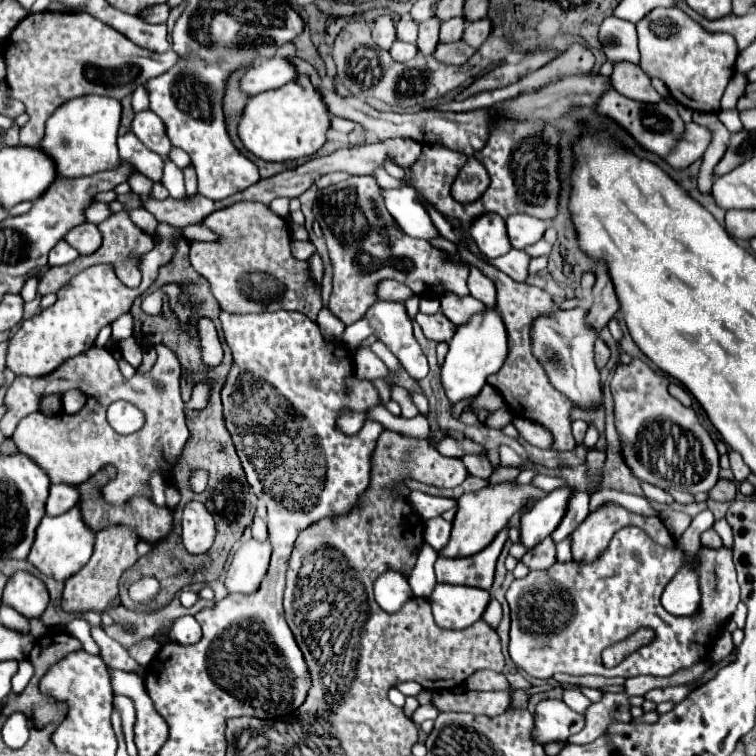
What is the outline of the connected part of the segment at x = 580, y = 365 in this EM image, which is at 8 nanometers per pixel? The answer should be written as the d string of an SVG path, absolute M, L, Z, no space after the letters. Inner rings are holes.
M580 307L568 311L552 311L550 315L538 315L532 321L532 353L542 369L546 369L554 389L570 397L578 409L594 411L602 405L602 383L592 353L592 345L598 333L584 325L584 315L586 311Z

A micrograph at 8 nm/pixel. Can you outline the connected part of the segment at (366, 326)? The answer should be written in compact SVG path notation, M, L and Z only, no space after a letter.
M378 301L376 305L370 307L370 311L360 319L356 321L354 325L346 327L344 331L344 345L354 351L358 347L358 343L370 335L376 335L378 341L382 341L402 363L402 367L408 371L408 375L416 381L424 379L428 375L428 361L426 361L426 355L422 353L422 347L418 345L414 333L412 333L412 321L404 309L404 303L392 303L392 301Z

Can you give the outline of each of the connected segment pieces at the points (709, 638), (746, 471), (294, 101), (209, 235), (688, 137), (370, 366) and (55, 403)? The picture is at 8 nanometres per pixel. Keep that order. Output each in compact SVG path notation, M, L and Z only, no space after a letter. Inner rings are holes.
M628 525L622 527L618 533L614 533L610 545L602 555L598 555L592 563L554 563L550 569L544 571L530 571L524 579L514 579L512 585L506 591L506 599L510 605L512 615L512 627L510 627L510 647L508 653L512 661L524 669L530 677L536 679L550 679L556 673L568 673L568 675L602 675L602 677L636 677L636 675L656 675L656 677L668 677L680 669L688 669L700 661L706 659L708 651L712 649L714 639L718 633L726 627L728 619L736 611L736 605L740 601L740 587L736 581L736 569L732 561L732 551L728 547L710 549L700 547L698 553L686 555L680 547L680 541L676 541L672 547L658 545L652 537L646 537L642 529ZM690 563L700 579L700 607L694 613L694 617L678 617L670 615L660 605L660 595L664 587L672 581L672 577ZM642 627L650 627L656 637L636 649L632 655L628 655L622 663L608 669L602 663L602 651L610 645L616 645L624 639L628 639L632 633L636 633Z
M730 451L730 467L736 481L744 481L750 475L750 467L746 467L746 463L742 461L742 455L736 451Z
M296 77L296 81L248 99L240 115L238 137L250 153L264 161L290 161L312 157L326 143L328 127L330 117L322 97L314 91L308 77Z
M201 223L189 225L188 227L183 229L184 238L188 241L192 241L194 239L199 241L216 241L218 236L208 228L204 227Z
M688 123L684 137L680 139L678 147L666 157L666 161L674 169L684 169L704 155L710 141L712 141L710 129L706 129L702 125L696 125L696 123Z
M368 347L356 349L354 353L354 375L364 381L372 381L372 379L388 381L388 369Z
M46 395L40 399L40 411L46 415L56 415L62 411L62 395Z

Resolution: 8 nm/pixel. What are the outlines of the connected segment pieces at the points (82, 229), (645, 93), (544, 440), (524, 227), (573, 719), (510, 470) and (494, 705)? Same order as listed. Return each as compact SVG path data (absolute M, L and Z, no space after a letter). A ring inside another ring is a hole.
M82 223L82 225L74 227L64 239L70 245L74 245L80 251L80 255L92 255L102 245L100 231L92 223Z
M628 61L614 63L612 73L612 85L618 93L636 99L636 101L648 101L648 103L660 103L662 97L654 91L650 85L650 77L642 73L642 69Z
M514 417L512 423L516 425L516 429L520 431L520 435L530 443L536 445L540 449L552 449L552 441L554 437L550 437L548 429L542 429L542 425L534 423L534 421L526 421L524 417Z
M510 215L506 219L506 227L508 227L508 237L512 247L524 249L526 245L542 239L548 225L546 221L530 217L530 215Z
M544 699L536 705L534 739L542 745L548 741L566 741L584 727L584 715L572 711L560 699Z
M498 467L494 473L492 473L492 477L488 479L488 483L490 485L500 485L500 483L504 483L504 481L512 481L512 479L516 479L518 477L518 469L516 467Z
M434 691L432 705L442 713L442 711L462 711L462 713L472 713L472 715L488 715L496 717L502 715L508 709L510 703L510 693L508 691L464 691L464 693L454 693L454 691Z

